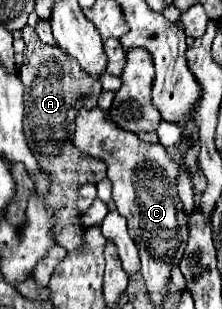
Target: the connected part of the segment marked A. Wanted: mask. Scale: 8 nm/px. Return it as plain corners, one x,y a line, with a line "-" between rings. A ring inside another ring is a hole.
32,26
22,28
22,38
26,42
24,48
24,64
20,66
20,80
24,84
24,132
26,140
36,154
40,166
44,170
52,172
54,184
48,194
48,206
54,208
58,216
58,224
54,228
56,242
66,248
68,252
76,250
84,242
84,226
82,226
82,214
76,208
76,196
78,188
84,184
98,184
106,178
106,164
102,160
96,160
88,156
86,152
80,152
72,144
74,136
74,118
76,112
86,106
94,108
96,100
102,92
102,86
98,80
92,80
72,56
68,56
60,46
50,46
40,42
38,34

